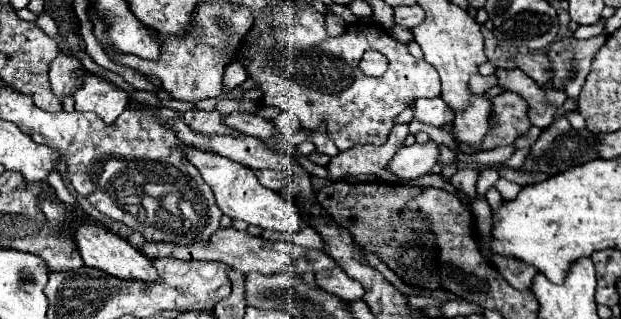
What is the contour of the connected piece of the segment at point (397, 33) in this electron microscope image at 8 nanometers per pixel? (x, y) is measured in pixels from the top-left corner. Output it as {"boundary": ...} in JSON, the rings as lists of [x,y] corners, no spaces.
{"boundary":[[[401,25],[393,26],[389,33],[394,39],[403,43],[409,43],[414,40],[412,31]]]}

